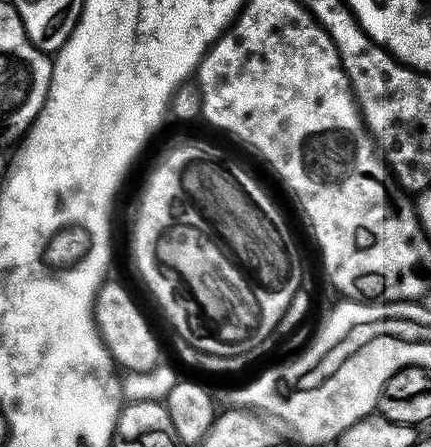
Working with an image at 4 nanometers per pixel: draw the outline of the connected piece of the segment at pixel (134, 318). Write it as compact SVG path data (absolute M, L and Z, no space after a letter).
M107 282L98 292L98 302L94 305L94 318L98 320L98 332L106 342L106 348L110 350L115 364L123 372L148 374L149 371L159 368L163 362L162 347L158 344L145 313L138 308L137 301L120 284Z

